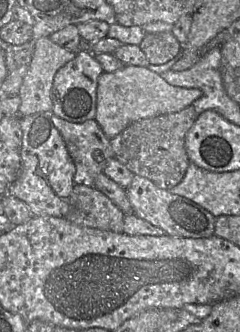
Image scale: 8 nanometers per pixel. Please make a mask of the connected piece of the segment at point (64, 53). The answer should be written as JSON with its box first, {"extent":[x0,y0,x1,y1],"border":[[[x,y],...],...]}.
{"extent":[19,37,75,116],"border":[[[49,37],[36,40],[32,60],[19,89],[20,116],[52,111],[54,76],[62,66],[74,59],[75,54],[54,43]]]}

